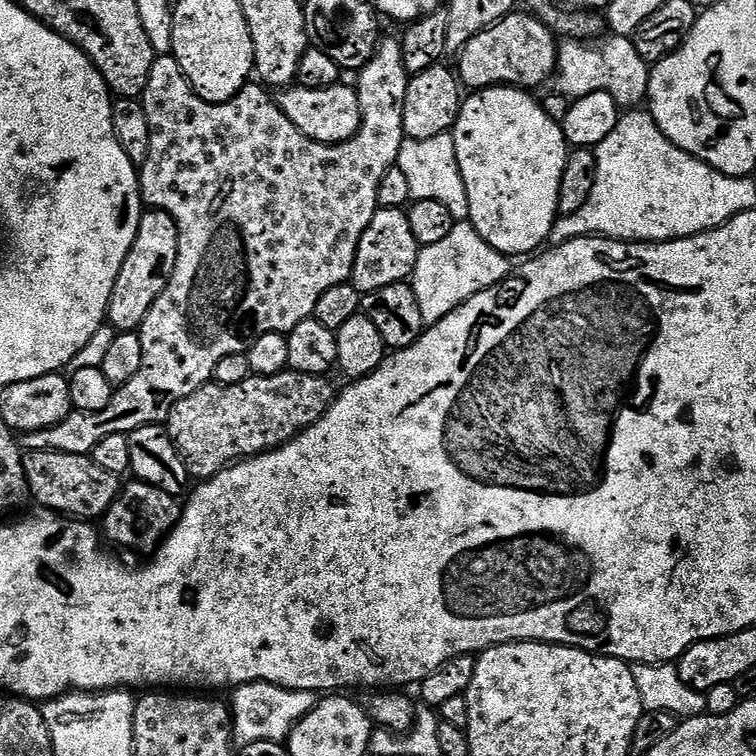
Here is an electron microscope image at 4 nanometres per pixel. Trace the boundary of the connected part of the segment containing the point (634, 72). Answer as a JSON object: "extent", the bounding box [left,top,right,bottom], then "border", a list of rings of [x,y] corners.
{"extent":[555,35,649,110],"border":[[[609,35],[595,42],[565,39],[556,53],[555,91],[569,98],[605,92],[621,110],[636,110],[648,99],[649,75],[648,61],[638,54],[635,39],[627,36]]]}

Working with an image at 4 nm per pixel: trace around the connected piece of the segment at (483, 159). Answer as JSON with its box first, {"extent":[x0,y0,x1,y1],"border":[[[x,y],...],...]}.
{"extent":[451,86,570,258],"border":[[[501,86],[481,88],[469,96],[472,97],[461,103],[456,124],[451,130],[462,182],[466,186],[468,220],[474,230],[494,246],[494,250],[509,258],[527,257],[549,243],[560,210],[560,187],[570,146],[564,140],[564,131],[550,114],[546,114],[543,103],[535,100],[531,91]]]}

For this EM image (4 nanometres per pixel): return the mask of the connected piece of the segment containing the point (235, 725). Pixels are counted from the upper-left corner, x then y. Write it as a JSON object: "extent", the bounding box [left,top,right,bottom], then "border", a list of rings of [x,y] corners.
{"extent":[230,682,318,746],"border":[[[263,682],[259,684],[241,684],[239,688],[235,689],[231,693],[232,700],[230,699],[230,707],[232,710],[232,739],[237,745],[243,746],[250,742],[274,742],[279,740],[281,742],[287,741],[288,736],[294,730],[294,726],[298,726],[298,722],[302,718],[306,718],[306,714],[310,714],[310,710],[314,710],[316,701],[318,699],[317,693],[307,692],[306,690],[294,690],[293,688],[283,688],[277,684],[265,684]]]}

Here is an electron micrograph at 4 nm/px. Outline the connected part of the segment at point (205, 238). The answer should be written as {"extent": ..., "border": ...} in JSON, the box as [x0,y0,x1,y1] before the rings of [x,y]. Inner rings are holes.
{"extent":[22,35,410,456],"border":[[[385,35],[381,39],[372,61],[365,68],[359,69],[360,83],[358,91],[360,94],[360,105],[362,106],[362,122],[358,134],[341,144],[319,144],[306,134],[302,134],[282,114],[282,110],[276,105],[273,93],[263,83],[249,82],[244,85],[243,90],[234,98],[230,98],[221,104],[211,104],[202,99],[188,84],[184,73],[180,71],[176,57],[169,54],[157,56],[150,66],[150,78],[146,82],[146,90],[142,97],[142,103],[146,110],[146,122],[150,122],[150,150],[146,154],[146,162],[139,165],[138,175],[140,177],[140,195],[143,203],[149,209],[160,208],[169,212],[178,226],[178,262],[174,266],[174,274],[162,290],[162,294],[150,306],[150,314],[139,326],[140,341],[142,342],[142,370],[130,378],[130,382],[119,385],[112,393],[110,406],[106,410],[97,412],[78,412],[73,410],[58,426],[50,426],[46,430],[34,430],[23,437],[22,444],[28,452],[61,452],[62,454],[78,454],[87,456],[110,434],[122,434],[133,432],[147,424],[164,424],[167,421],[170,410],[182,398],[190,398],[194,390],[209,383],[214,374],[214,366],[222,362],[230,354],[239,352],[247,353],[248,347],[262,334],[271,332],[292,332],[294,326],[298,326],[303,320],[313,319],[318,298],[330,290],[330,286],[338,286],[351,281],[352,267],[356,261],[358,242],[370,226],[378,207],[378,182],[382,182],[382,174],[393,167],[400,159],[400,148],[406,139],[404,134],[404,103],[406,102],[406,90],[410,79],[406,66],[404,65],[404,45],[399,39]]]}

